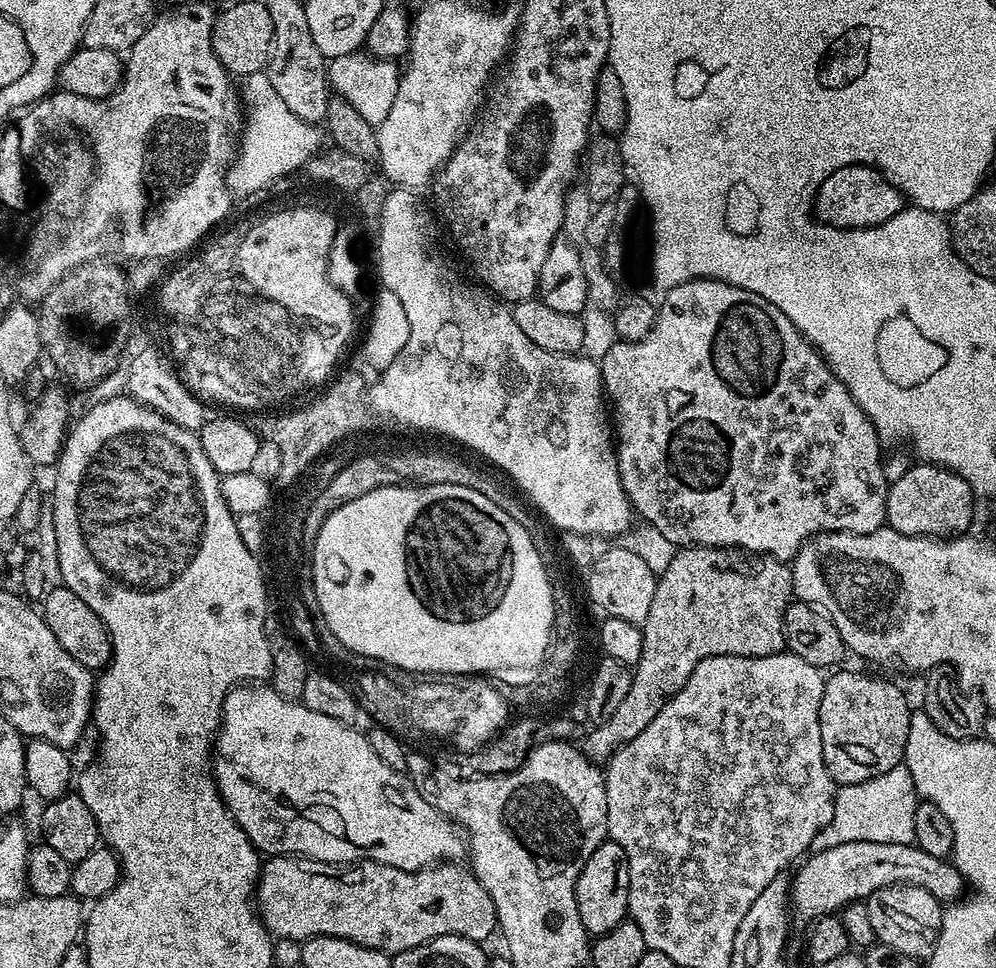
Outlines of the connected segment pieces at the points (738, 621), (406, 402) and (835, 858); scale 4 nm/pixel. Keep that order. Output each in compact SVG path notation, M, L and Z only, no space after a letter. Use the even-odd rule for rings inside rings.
M681 547L676 556L672 557L670 566L658 576L654 599L650 601L650 614L646 614L646 622L642 626L642 658L638 658L638 662L634 665L630 690L626 690L626 698L622 698L622 706L618 706L618 710L614 710L614 714L610 714L610 718L606 718L606 722L595 725L591 729L593 732L585 738L584 744L582 743L584 757L597 766L607 765L612 755L634 738L638 738L638 734L642 734L642 730L646 730L646 726L650 726L650 722L654 722L658 710L662 710L662 706L666 706L669 698L678 694L678 690L682 690L682 686L686 686L686 678L690 678L690 674L694 674L694 666L698 666L698 662L711 656L769 656L775 652L785 651L784 615L793 600L792 570L783 560L775 560L772 556L763 554L749 554L738 548Z
M396 186L389 191L385 198L385 205L381 212L381 230L375 237L376 256L380 259L380 280L387 291L398 294L398 300L406 310L406 318L410 322L410 338L406 346L372 380L372 397L374 406L379 415L404 424L405 429L412 430L418 426L424 432L437 432L440 436L449 436L452 440L457 440L460 444L465 444L468 448L473 448L477 457L483 458L491 465L495 465L504 475L510 474L518 482L521 493L528 496L533 505L538 509L539 515L553 529L559 531L574 531L580 536L599 538L598 536L619 537L627 533L633 527L634 513L631 504L628 503L628 495L624 492L624 487L618 474L618 462L616 461L616 446L614 443L614 428L610 423L610 412L606 407L606 393L604 383L600 380L600 365L595 359L584 356L585 354L558 354L550 350L542 350L542 346L534 346L526 334L522 334L518 322L514 322L511 311L499 299L493 298L483 287L477 286L471 279L463 280L455 272L453 265L440 264L432 252L428 252L428 244L424 244L424 232L420 232L420 220L416 220L416 208L412 208L412 197L417 194L403 186Z
M844 842L830 850L812 852L800 866L790 880L790 904L795 915L797 912L806 922L839 913L847 904L867 901L870 894L895 884L913 884L941 902L961 899L966 888L966 881L954 864L926 854L915 843Z

